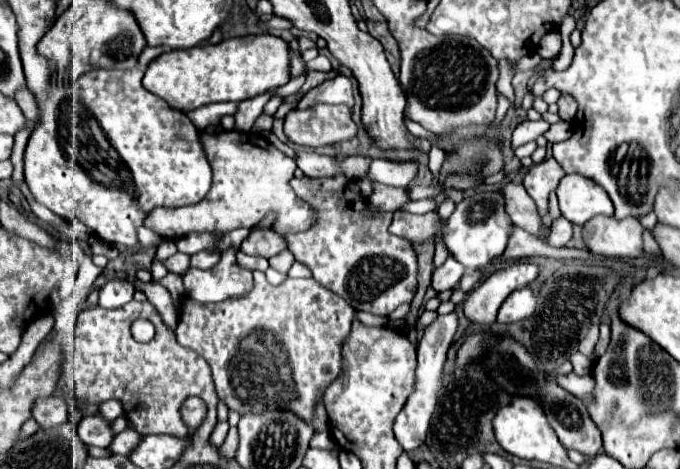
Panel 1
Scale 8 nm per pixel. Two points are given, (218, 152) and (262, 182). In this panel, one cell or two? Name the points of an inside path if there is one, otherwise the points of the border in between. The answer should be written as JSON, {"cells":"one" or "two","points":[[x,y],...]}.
{"cells":"one","points":[[248,158]]}

